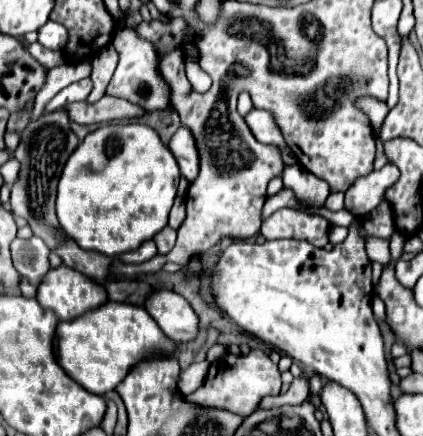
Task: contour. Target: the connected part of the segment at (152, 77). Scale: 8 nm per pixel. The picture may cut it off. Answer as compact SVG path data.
M122 20L122 28L114 36L112 44L116 46L118 54L120 54L120 62L106 88L106 96L124 98L124 100L140 106L142 110L172 110L172 104L170 104L172 90L160 72L160 62L158 62L158 54L154 52L154 46L150 42L138 38L134 32L134 26L124 28L124 20Z

